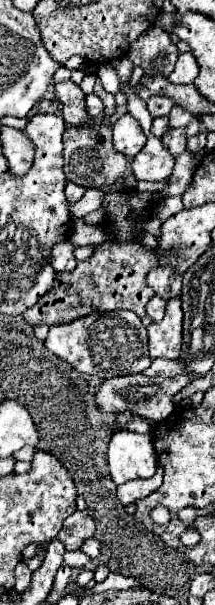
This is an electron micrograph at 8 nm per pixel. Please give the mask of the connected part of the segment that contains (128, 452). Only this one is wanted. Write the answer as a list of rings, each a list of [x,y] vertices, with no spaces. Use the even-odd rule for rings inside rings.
[[[119,430],[109,442],[109,472],[115,484],[135,478],[151,478],[157,468],[157,454],[151,434]]]

